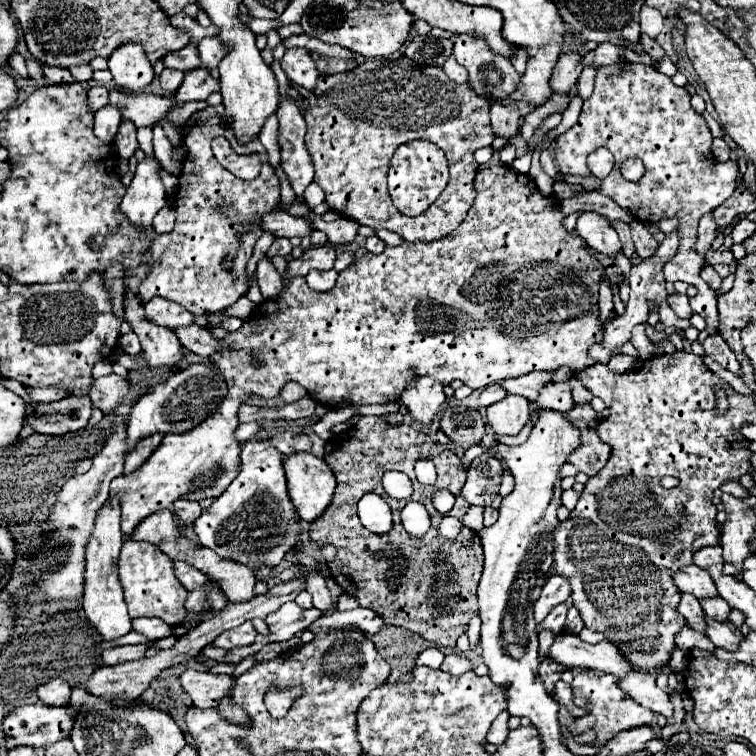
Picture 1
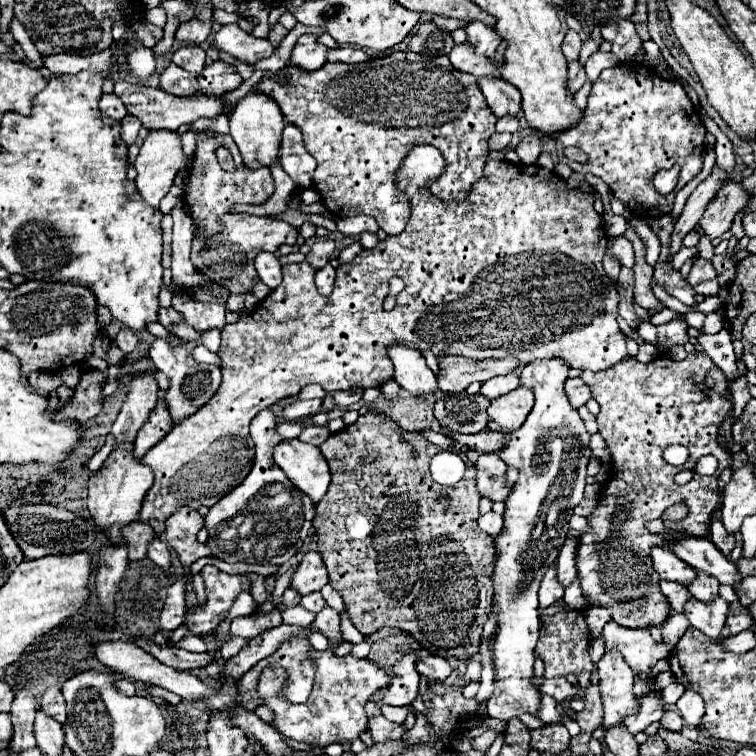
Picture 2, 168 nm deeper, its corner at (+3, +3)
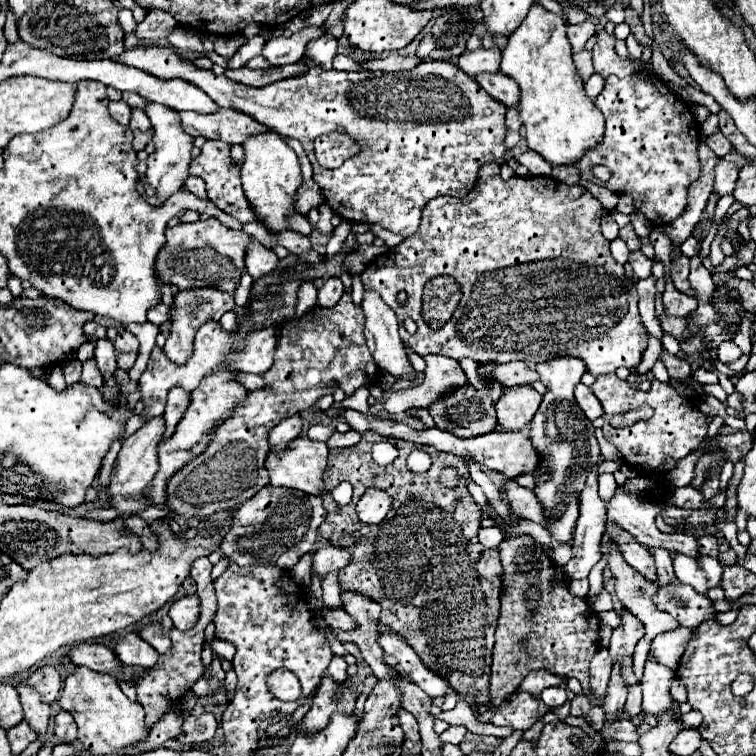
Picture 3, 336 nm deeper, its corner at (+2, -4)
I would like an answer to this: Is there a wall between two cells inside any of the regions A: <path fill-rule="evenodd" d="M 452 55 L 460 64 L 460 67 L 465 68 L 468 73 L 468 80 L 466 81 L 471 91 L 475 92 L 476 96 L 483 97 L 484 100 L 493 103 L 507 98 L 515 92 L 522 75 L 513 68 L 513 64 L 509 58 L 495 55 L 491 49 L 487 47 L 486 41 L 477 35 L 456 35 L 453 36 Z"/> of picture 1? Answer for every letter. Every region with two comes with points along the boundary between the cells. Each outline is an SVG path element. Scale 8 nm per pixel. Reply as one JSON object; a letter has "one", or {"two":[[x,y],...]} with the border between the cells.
{"A":"one"}

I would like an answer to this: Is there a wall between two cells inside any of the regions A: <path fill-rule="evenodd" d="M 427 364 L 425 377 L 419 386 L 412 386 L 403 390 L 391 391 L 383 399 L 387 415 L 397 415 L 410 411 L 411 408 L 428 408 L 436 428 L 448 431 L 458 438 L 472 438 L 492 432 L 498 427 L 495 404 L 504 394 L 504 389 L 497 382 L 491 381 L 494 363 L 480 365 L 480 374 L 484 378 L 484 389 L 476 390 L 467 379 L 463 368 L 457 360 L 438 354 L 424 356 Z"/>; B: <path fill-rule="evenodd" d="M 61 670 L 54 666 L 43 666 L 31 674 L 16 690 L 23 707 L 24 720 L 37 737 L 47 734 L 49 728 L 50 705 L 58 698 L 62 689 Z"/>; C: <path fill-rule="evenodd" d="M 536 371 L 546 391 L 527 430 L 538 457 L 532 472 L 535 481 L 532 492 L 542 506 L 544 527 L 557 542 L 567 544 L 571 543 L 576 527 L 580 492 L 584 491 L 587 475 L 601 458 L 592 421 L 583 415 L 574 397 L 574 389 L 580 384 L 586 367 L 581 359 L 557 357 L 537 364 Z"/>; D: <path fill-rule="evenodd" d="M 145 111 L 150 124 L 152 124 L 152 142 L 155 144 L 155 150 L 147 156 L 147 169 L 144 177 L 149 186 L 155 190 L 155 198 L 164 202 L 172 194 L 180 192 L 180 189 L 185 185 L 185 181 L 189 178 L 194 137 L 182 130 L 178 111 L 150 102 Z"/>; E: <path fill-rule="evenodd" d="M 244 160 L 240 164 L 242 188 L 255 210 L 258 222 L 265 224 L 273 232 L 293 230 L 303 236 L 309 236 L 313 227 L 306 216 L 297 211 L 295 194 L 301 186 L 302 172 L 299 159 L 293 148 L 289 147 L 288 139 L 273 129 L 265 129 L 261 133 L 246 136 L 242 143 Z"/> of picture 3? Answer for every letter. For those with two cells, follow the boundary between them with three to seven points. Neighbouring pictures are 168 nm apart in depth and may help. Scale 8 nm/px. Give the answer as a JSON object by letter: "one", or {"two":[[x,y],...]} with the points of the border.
{"A":{"two":[[469,386],[458,387],[450,394],[433,403],[429,408]]},"B":{"two":[[25,683],[37,693],[48,703]]},"C":"one","D":"one","E":"one"}

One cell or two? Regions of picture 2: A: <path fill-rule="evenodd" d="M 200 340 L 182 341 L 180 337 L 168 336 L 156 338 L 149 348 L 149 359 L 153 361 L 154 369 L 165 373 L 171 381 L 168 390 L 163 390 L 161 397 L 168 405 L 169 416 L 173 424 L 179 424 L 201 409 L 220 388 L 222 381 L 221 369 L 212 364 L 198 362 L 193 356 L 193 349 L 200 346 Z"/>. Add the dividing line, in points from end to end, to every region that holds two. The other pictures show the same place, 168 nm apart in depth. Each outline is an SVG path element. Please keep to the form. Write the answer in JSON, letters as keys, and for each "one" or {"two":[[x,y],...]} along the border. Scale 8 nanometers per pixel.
{"A":"one"}

